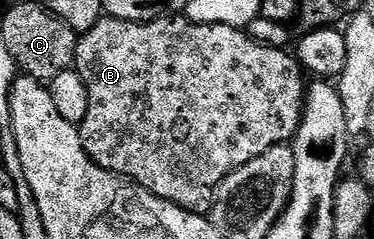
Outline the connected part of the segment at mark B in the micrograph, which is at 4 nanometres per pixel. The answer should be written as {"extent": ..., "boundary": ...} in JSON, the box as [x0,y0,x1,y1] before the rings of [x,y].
{"extent":[75,16,307,215],"boundary":[[[184,16],[156,18],[153,22],[143,23],[102,17],[101,22],[95,24],[95,28],[80,35],[77,40],[75,69],[79,76],[83,76],[83,84],[87,84],[87,116],[79,127],[83,148],[91,161],[105,170],[150,190],[155,196],[179,208],[189,210],[193,214],[208,215],[213,208],[213,196],[217,193],[217,186],[223,180],[227,180],[231,172],[243,168],[243,164],[255,160],[255,156],[263,156],[267,148],[292,143],[297,135],[301,114],[305,111],[307,74],[296,57],[287,51],[285,48],[271,48],[259,44],[244,29],[223,24],[199,24]]]}

